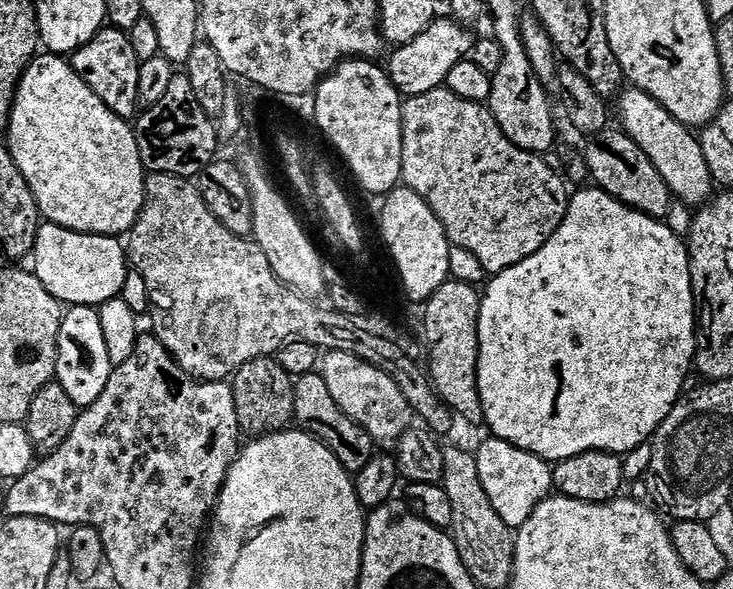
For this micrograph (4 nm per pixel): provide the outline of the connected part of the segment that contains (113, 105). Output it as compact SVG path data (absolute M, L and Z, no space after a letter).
M104 30L91 40L89 44L81 44L71 53L72 69L90 86L93 94L100 99L110 111L121 118L132 118L137 115L139 88L139 70L141 57L136 57L136 48L127 40L120 30Z

